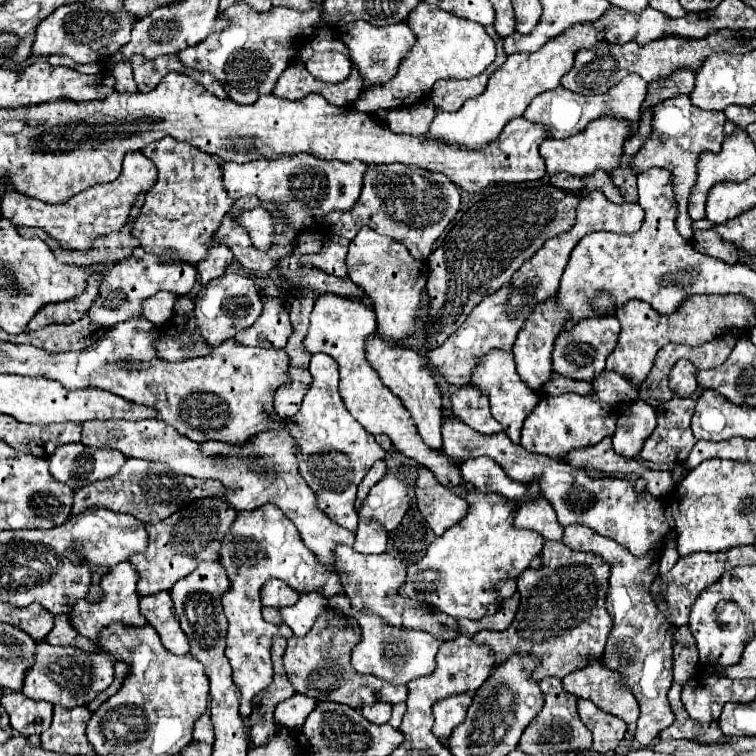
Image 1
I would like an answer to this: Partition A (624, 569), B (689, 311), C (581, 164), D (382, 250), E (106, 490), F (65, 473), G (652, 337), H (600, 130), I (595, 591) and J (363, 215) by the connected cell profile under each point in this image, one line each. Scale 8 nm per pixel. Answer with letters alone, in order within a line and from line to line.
A
B G
C H
D
E
F
I
J

